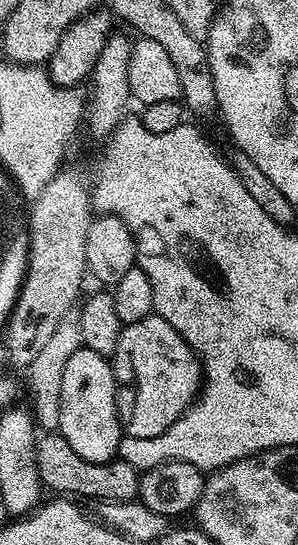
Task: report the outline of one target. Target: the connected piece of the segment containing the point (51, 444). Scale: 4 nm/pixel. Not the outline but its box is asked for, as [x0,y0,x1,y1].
[37,431,141,502]

